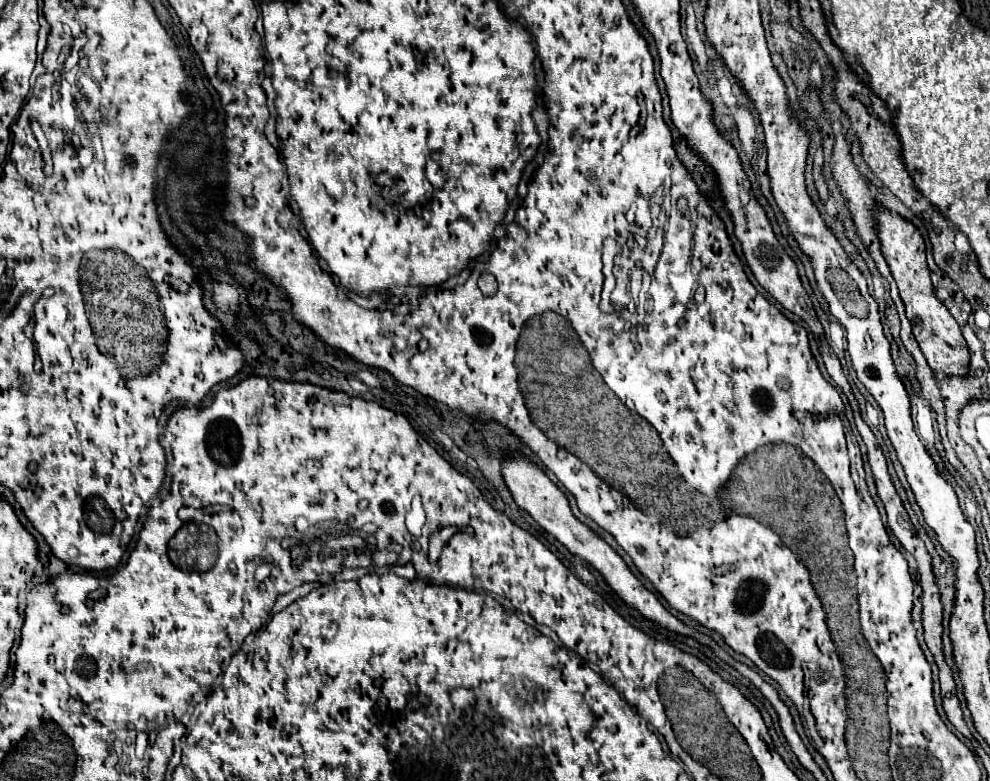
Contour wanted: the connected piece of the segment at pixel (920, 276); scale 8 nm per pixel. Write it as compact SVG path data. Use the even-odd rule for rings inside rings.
M877 206L875 220L877 220L875 230L877 230L877 238L881 242L883 256L897 282L899 296L905 304L907 318L913 326L913 334L915 334L915 340L919 342L923 356L927 358L933 372L965 374L967 366L969 366L969 350L961 336L959 324L949 314L949 310L937 300L935 292L933 292L933 286L929 280L929 268L925 262L925 242L923 242L921 232L907 218L893 214L891 210L887 210L883 206Z

